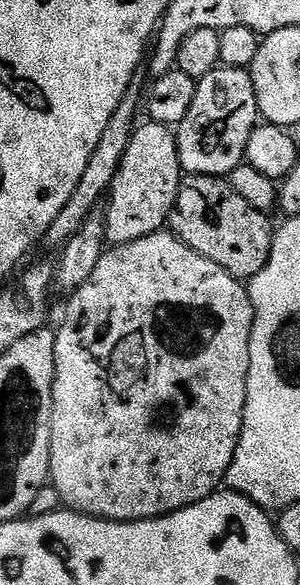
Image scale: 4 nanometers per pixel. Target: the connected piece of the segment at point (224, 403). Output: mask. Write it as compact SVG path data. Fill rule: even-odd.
M160 230L137 242L108 247L101 262L97 262L97 270L93 270L89 282L74 292L66 303L63 325L55 332L51 423L50 483L58 490L60 501L72 512L84 512L86 516L98 516L101 520L152 520L193 506L220 491L233 462L233 454L237 454L247 401L249 338L255 311L244 281L221 270L217 262L209 262L209 258L197 254L197 250L185 246L185 242L176 238L174 232Z

